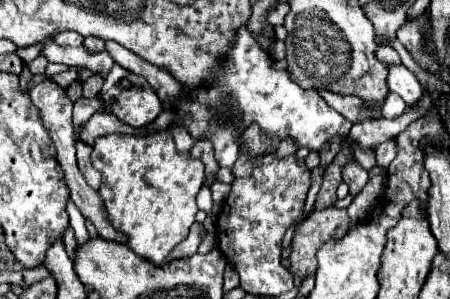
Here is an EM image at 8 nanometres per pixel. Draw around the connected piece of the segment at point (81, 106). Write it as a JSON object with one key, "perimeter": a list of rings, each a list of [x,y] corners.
{"perimeter":[[[95,97],[93,99],[80,98],[73,105],[73,126],[75,141],[79,140],[79,128],[81,124],[85,124],[91,116],[102,107],[100,98]]]}

